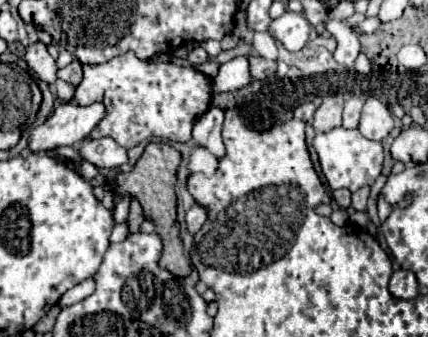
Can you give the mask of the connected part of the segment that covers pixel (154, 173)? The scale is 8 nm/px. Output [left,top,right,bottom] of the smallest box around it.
[117,143,191,277]

